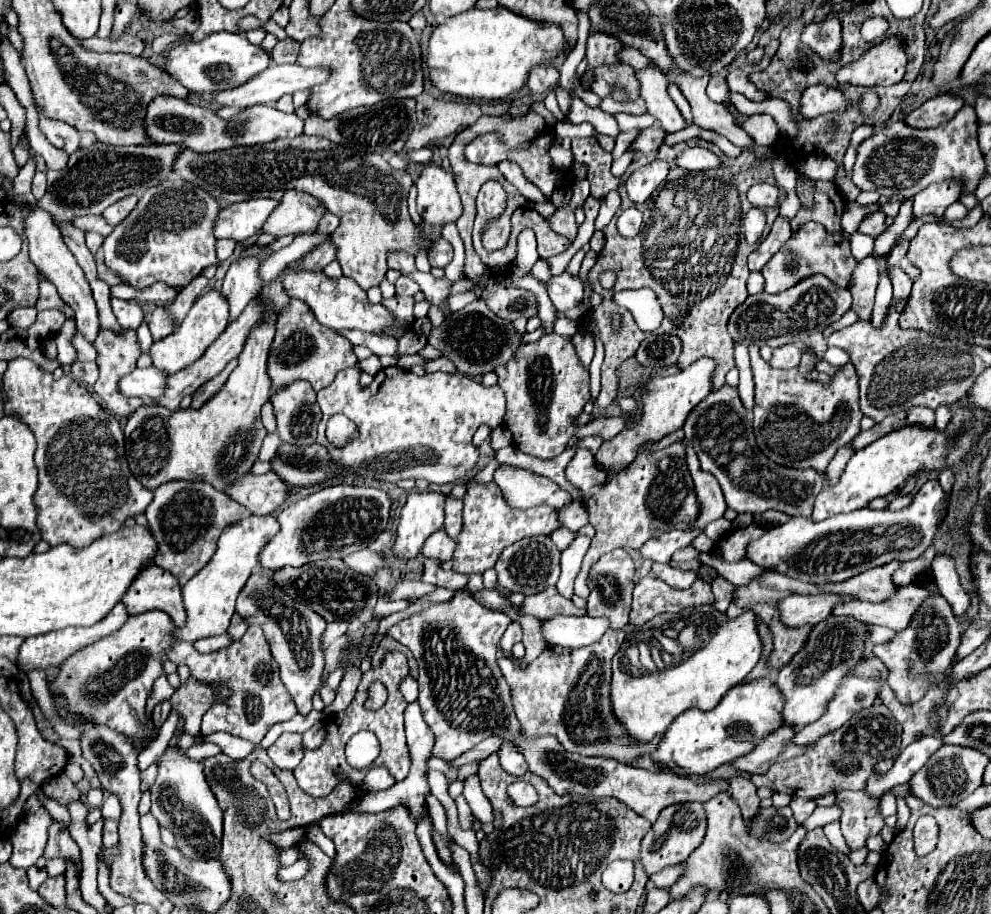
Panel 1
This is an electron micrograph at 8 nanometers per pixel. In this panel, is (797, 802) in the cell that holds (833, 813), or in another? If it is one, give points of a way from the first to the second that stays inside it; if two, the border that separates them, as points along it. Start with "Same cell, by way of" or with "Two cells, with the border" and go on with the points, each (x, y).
Two cells, with the border (802, 825), (802, 822), (817, 807)

